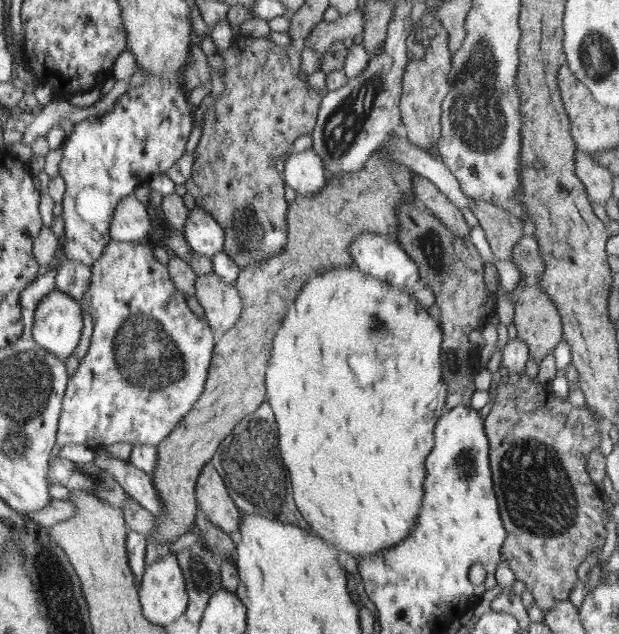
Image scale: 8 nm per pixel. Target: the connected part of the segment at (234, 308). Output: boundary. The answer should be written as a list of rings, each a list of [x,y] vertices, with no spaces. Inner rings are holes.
[[[211,272],[198,276],[195,282],[196,297],[205,310],[211,329],[231,329],[245,309],[241,296],[234,284],[228,284]]]

